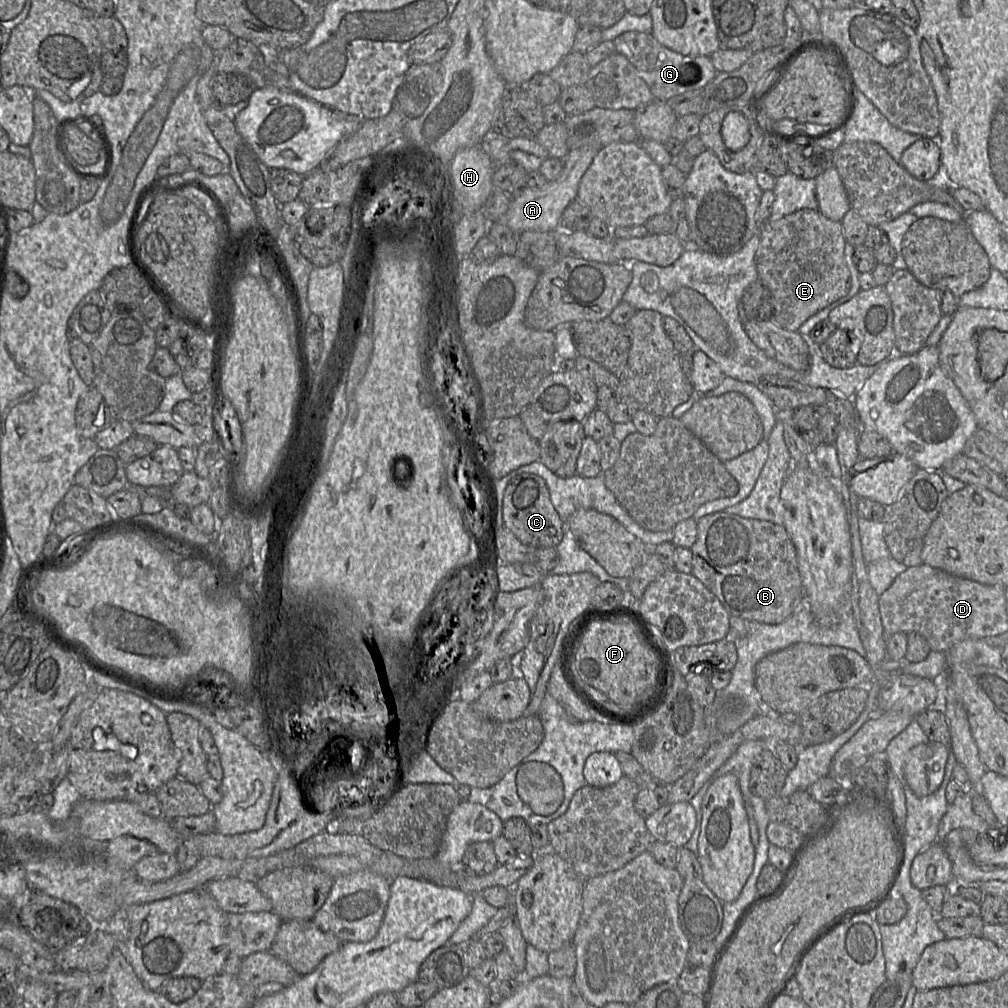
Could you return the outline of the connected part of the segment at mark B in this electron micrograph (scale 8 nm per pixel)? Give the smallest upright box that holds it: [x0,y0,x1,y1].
[691,511,803,625]

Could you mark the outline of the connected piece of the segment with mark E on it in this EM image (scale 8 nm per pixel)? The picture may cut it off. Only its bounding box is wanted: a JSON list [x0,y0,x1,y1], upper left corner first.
[755,209,851,331]

